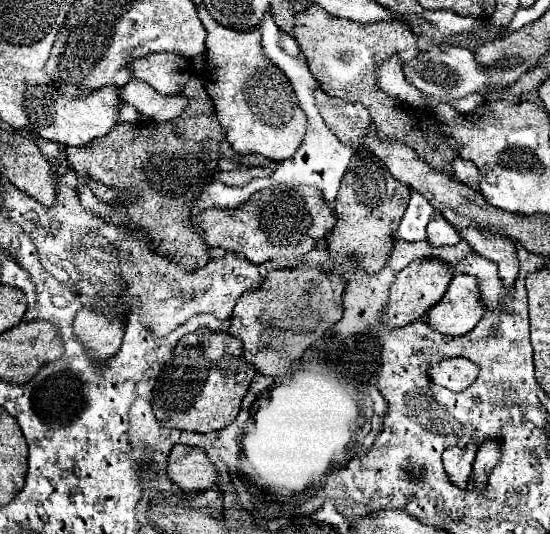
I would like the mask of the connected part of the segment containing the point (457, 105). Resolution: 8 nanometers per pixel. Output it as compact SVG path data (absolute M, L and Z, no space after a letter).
M473 94L473 96L465 96L461 100L451 100L451 106L457 110L457 112L471 112L475 106L479 106L483 102L483 96L481 94Z

